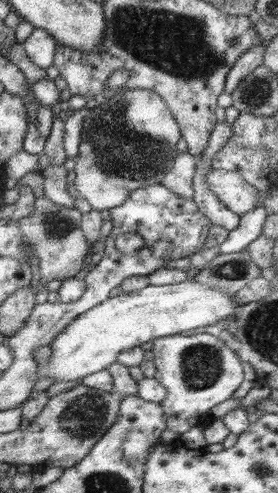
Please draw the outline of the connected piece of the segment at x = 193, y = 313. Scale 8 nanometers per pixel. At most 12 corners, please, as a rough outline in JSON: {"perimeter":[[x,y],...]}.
{"perimeter":[[186,278],[110,297],[49,343],[36,378],[82,380],[120,351],[239,312]]}

